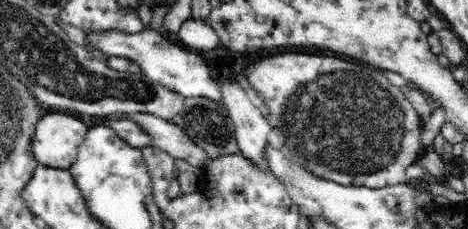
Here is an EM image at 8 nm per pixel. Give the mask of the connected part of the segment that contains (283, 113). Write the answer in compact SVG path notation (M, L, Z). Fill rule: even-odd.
M286 53L252 63L246 75L250 85L264 95L270 114L282 123L280 133L290 150L290 159L312 174L344 186L382 188L407 183L406 167L417 163L425 149L420 144L424 124L402 88L392 85L382 70L332 57Z

